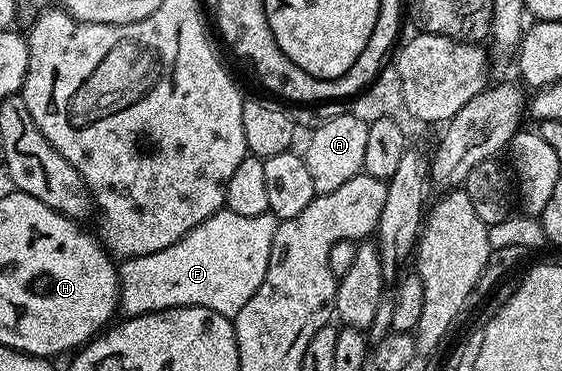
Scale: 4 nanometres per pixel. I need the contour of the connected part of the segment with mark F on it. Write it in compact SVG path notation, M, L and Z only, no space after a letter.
M226 209L213 213L201 225L197 225L181 241L141 257L122 260L119 269L119 311L124 316L148 315L174 307L208 307L213 313L234 317L245 309L245 301L257 293L261 281L265 281L265 269L269 265L269 253L273 245L273 233L277 226L274 215L241 217Z

